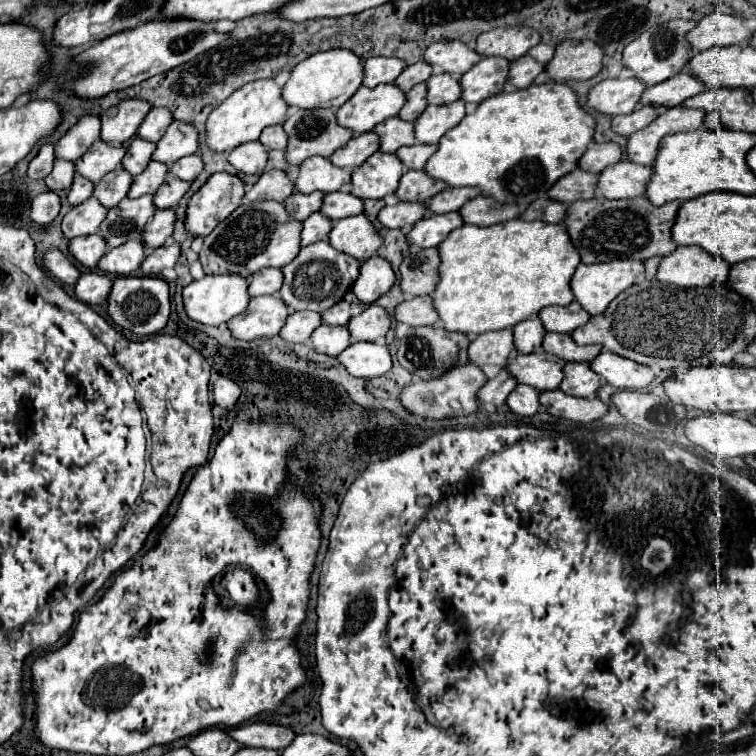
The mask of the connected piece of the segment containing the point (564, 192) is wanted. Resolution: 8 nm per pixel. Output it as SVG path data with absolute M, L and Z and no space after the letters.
M576 169L570 175L564 175L552 189L548 189L548 197L564 205L570 205L578 199L594 197L596 189L598 189L598 175Z

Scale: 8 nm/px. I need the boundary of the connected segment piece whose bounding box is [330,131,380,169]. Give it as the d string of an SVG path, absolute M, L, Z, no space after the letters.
M370 131L370 133L360 133L356 137L350 139L350 143L346 143L344 147L336 149L330 157L330 161L338 167L360 167L372 153L376 153L380 149L380 137Z

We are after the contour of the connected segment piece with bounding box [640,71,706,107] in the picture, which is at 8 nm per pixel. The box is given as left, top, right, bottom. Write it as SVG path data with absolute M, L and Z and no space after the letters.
M680 71L668 81L648 87L640 99L640 105L676 107L676 105L682 105L686 99L702 93L704 89L706 87L704 83L700 83L700 79L694 79L694 75L688 75L688 71Z

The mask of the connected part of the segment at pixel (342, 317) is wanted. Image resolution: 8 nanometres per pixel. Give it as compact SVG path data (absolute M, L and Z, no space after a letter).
M340 301L322 313L324 323L330 323L330 325L348 325L350 317L352 315L350 315L350 303L348 301Z

